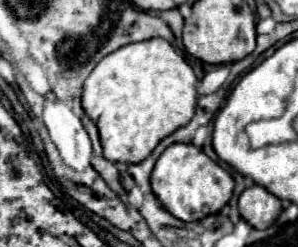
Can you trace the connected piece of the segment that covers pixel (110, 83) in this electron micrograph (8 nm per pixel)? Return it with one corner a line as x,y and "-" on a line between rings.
160,37
142,43
130,43
114,51
114,55
106,55
106,59
102,59
102,63
98,63
98,67
94,67
94,71
88,75
82,93
82,107
98,127
104,157
112,163
140,163
146,159
164,137
194,117
196,101
196,75
192,67
174,51
166,39

